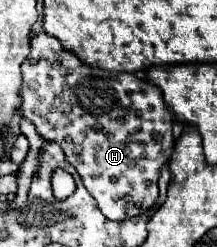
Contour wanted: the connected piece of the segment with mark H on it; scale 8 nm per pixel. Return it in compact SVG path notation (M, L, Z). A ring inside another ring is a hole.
M49 33L31 35L31 53L21 65L21 73L21 113L37 125L37 133L43 139L57 141L63 147L67 161L81 175L83 185L99 203L101 213L113 221L125 221L139 213L145 213L159 195L159 171L169 161L175 145L173 113L165 107L161 91L137 73L111 73L89 67L85 63L81 65L81 59L71 51L65 51L59 39Z

